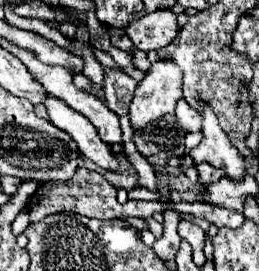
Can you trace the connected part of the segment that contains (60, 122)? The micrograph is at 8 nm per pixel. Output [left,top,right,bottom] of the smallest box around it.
[45,95,121,171]

